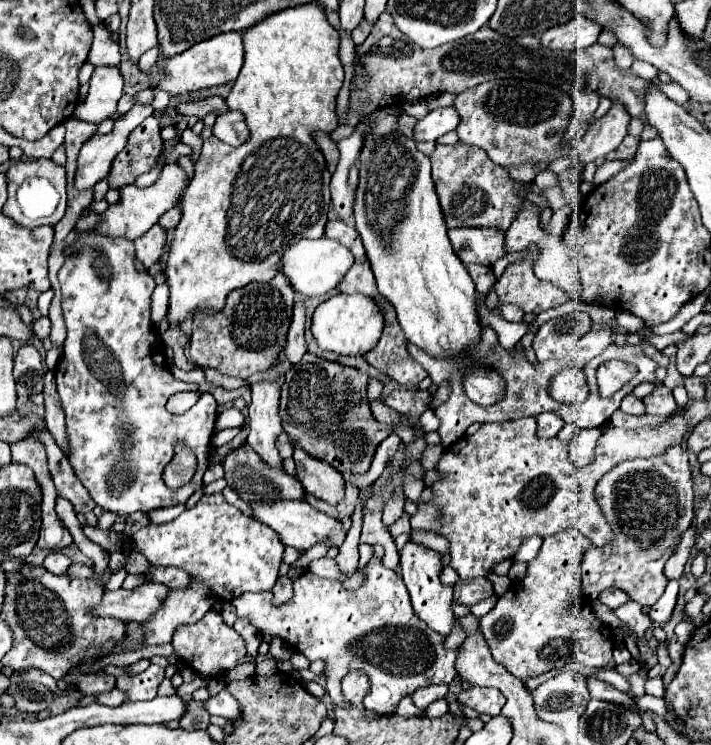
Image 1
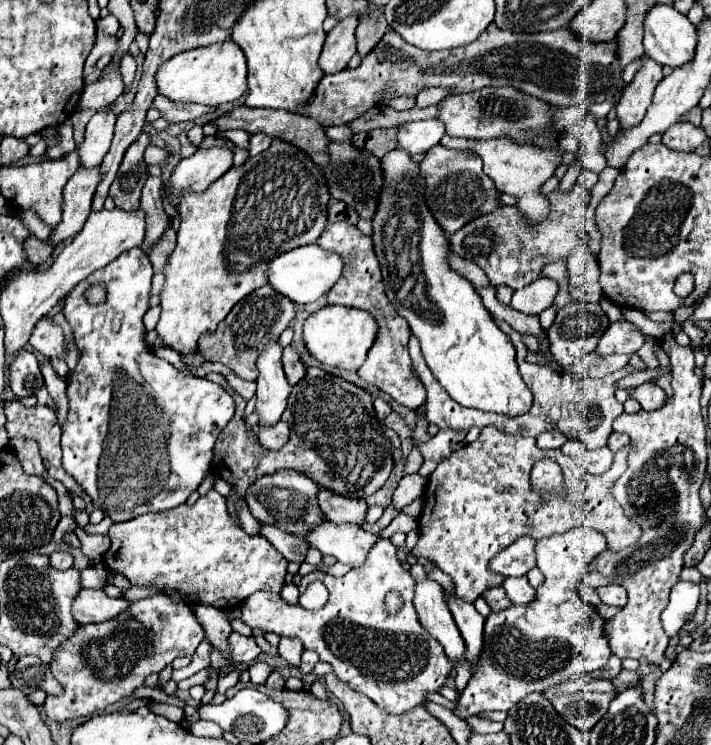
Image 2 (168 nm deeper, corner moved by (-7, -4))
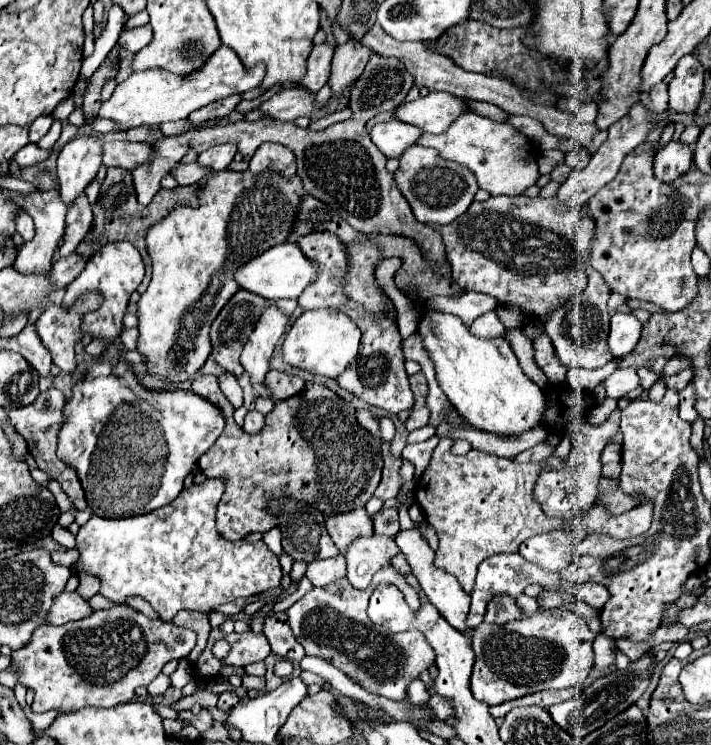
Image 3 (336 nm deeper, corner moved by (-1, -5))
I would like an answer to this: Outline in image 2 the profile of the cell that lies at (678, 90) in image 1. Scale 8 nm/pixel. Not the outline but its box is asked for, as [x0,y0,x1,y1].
[615,56,663,130]

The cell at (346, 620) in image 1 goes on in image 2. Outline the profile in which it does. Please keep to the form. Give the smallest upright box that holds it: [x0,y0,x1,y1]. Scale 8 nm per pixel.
[241,540,453,714]

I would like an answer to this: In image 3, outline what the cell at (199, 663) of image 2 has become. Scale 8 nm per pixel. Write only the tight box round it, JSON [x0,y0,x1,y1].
[173,611,211,664]

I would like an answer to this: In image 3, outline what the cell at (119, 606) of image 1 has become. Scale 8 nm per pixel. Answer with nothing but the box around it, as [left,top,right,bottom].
[47,591,93,625]

